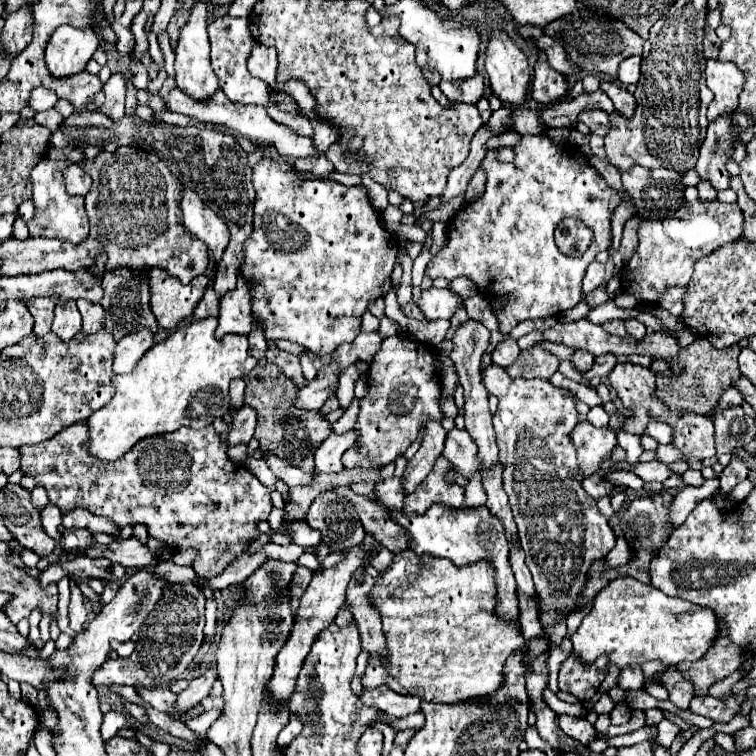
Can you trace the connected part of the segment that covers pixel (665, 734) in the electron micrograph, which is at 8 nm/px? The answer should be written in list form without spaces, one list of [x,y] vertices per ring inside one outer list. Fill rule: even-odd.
[[[664,718],[664,720],[658,724],[658,736],[656,736],[656,742],[658,742],[658,744],[670,746],[678,732],[680,732],[680,726],[674,724],[672,720],[666,720],[666,718]]]

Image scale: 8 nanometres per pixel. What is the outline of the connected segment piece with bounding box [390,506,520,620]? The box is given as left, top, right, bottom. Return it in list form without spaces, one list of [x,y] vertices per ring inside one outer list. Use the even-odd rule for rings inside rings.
[[[430,506],[428,514],[402,514],[400,510],[392,510],[392,520],[406,528],[412,536],[410,550],[416,554],[430,554],[436,558],[448,558],[456,566],[468,566],[480,560],[486,560],[494,566],[494,582],[496,582],[496,596],[498,604],[494,608],[496,616],[504,620],[516,620],[518,598],[516,598],[516,580],[508,562],[508,542],[504,542],[504,528],[496,518],[492,518],[486,506],[482,508],[460,508],[460,510],[446,510],[444,506]]]

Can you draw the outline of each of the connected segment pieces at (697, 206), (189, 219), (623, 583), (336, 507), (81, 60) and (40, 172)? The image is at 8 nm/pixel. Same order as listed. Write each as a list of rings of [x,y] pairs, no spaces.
[[[718,200],[684,202],[663,220],[644,219],[638,228],[638,250],[626,266],[624,290],[634,294],[640,302],[656,302],[664,288],[686,286],[690,282],[696,258],[710,254],[716,246],[736,242],[736,238],[742,238],[742,230],[742,210],[736,204],[722,204]]]
[[[188,188],[184,190],[182,212],[184,212],[186,230],[208,244],[208,248],[218,264],[228,246],[228,240],[230,240],[228,226],[216,216],[216,212],[212,212],[212,208],[208,208],[202,202],[202,198],[194,190],[188,190]]]
[[[618,576],[598,592],[592,610],[570,640],[582,664],[590,666],[600,654],[606,654],[610,664],[622,670],[628,664],[644,664],[650,660],[676,666],[682,660],[702,658],[716,636],[718,620],[712,610],[670,598],[632,576]]]
[[[332,492],[314,498],[306,522],[322,534],[320,544],[328,546],[330,552],[348,552],[366,536],[354,506]]]
[[[60,26],[46,48],[46,68],[54,78],[68,78],[74,76],[78,72],[82,72],[88,64],[88,60],[92,58],[92,54],[96,52],[96,48],[100,46],[100,38],[92,28],[70,28],[70,26]]]
[[[42,158],[42,162],[32,170],[32,184],[34,184],[34,216],[26,222],[30,238],[60,238],[72,244],[80,244],[88,236],[88,216],[84,210],[84,198],[70,196],[64,186],[62,170],[68,166],[68,160],[50,160]]]

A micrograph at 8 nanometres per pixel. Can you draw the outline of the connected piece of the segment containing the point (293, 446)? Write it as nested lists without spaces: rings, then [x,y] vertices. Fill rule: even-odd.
[[[266,364],[252,370],[246,386],[244,404],[250,404],[254,410],[258,410],[258,426],[254,436],[260,442],[260,452],[276,454],[290,466],[312,472],[312,454],[318,450],[320,442],[328,438],[330,426],[328,422],[324,422],[322,414],[308,414],[304,410],[296,410],[292,406],[292,398],[296,398],[296,394],[298,388],[282,374],[278,376],[278,368],[274,364]]]

